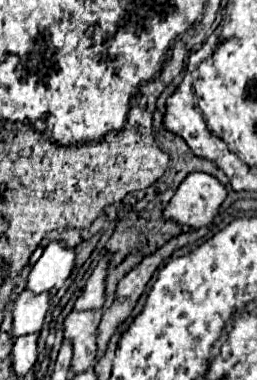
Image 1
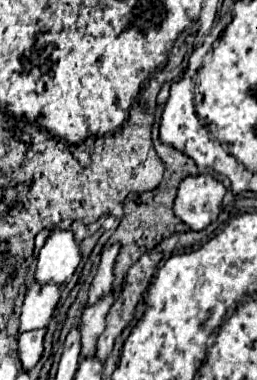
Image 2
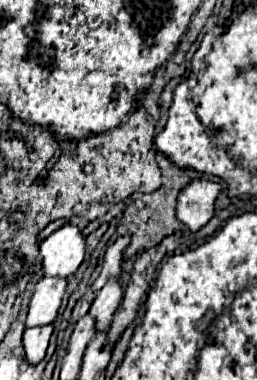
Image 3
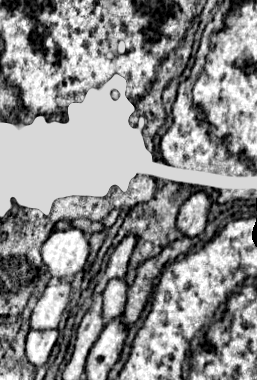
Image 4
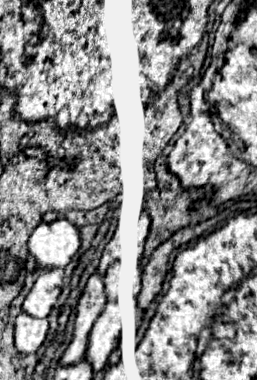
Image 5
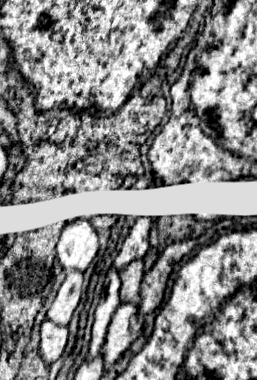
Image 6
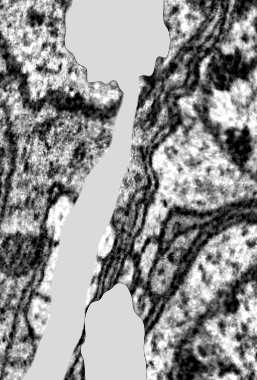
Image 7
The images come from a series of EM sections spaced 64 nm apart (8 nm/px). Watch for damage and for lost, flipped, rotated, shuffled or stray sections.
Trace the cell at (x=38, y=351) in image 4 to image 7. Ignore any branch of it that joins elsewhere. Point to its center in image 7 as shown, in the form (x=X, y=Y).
(x=39, y=311)

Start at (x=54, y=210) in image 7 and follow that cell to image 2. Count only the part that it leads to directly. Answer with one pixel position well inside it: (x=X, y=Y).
(x=61, y=257)

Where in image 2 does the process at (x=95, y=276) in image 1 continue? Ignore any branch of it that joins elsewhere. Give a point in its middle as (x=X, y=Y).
(x=103, y=283)

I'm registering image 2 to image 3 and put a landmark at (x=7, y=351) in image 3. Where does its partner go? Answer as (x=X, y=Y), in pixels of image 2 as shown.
(x=7, y=351)

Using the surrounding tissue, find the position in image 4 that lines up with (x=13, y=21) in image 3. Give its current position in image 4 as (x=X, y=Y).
(x=15, y=7)

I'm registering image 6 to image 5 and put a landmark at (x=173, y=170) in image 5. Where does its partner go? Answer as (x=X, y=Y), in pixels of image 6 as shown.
(x=161, y=159)

